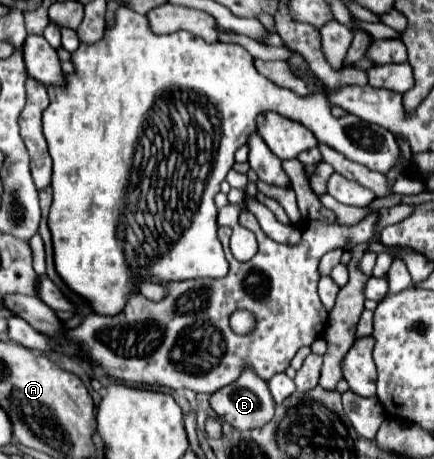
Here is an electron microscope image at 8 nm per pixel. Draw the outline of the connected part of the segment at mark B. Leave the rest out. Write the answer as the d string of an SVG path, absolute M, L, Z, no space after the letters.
M243 371L243 375L235 383L215 391L209 399L209 405L219 419L227 421L231 427L235 427L239 431L259 429L259 427L267 425L273 419L273 411L275 411L275 403L273 403L273 397L269 393L267 383L251 371Z

